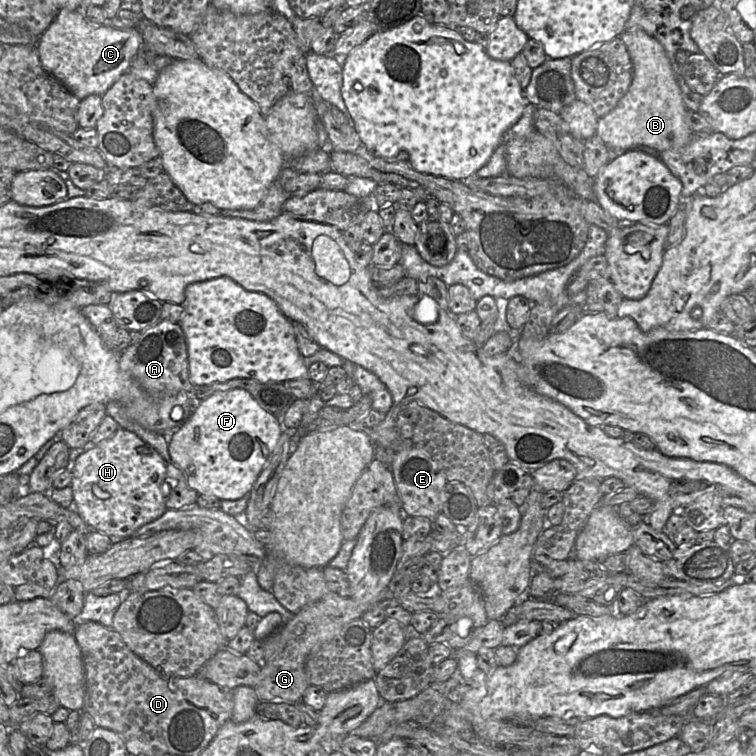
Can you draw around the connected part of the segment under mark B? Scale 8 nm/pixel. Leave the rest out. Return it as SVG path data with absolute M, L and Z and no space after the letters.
M643 30L624 31L620 36L633 64L633 80L628 92L608 114L599 118L595 135L613 151L647 146L657 151L686 145L693 133L686 123L686 108L663 46Z

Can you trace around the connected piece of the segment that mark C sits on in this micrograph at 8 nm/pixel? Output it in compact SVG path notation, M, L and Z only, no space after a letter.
M62 8L39 37L37 52L45 71L81 100L91 94L102 96L128 72L142 45L143 37L138 28L117 29L107 23L92 25L82 11Z

